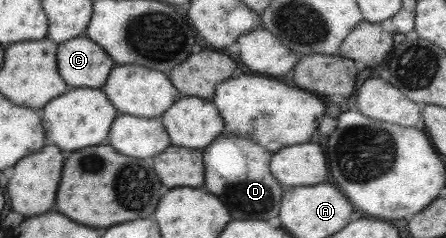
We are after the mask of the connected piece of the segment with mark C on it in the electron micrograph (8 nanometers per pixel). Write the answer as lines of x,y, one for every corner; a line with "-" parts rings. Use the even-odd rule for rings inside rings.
84,36
59,43
56,57
59,76
75,88
101,88
115,65
103,47

